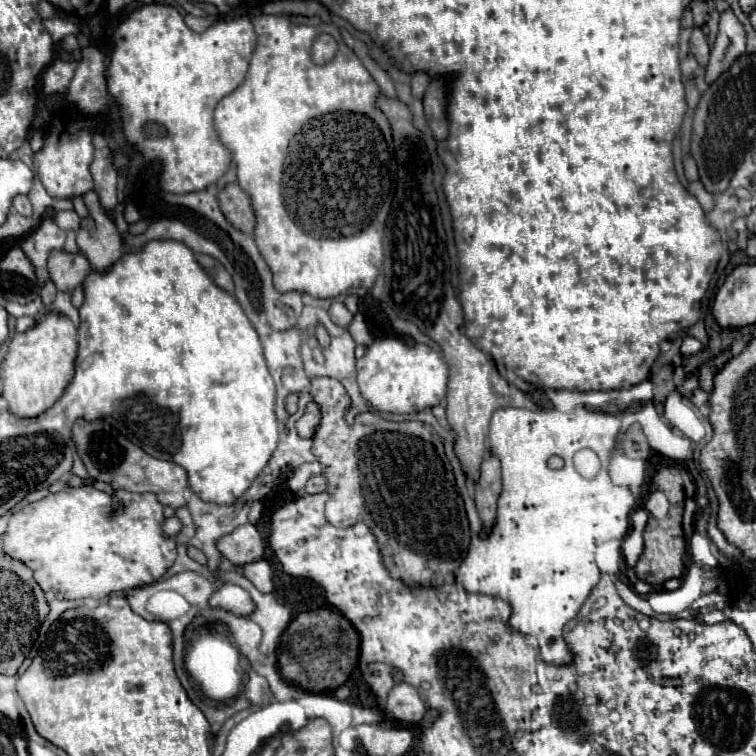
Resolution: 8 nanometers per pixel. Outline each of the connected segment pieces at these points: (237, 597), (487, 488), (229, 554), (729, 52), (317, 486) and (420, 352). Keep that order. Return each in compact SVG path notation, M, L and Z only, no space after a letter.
M224 584L220 590L216 590L210 604L214 608L224 608L228 612L236 612L236 616L252 614L252 600L250 600L248 592L236 584Z
M490 454L482 462L480 478L476 482L476 498L474 498L478 514L486 530L490 530L496 518L496 500L500 494L500 486L502 486L500 484L500 460L494 454Z
M244 524L218 542L218 550L234 566L244 566L263 558L264 541L256 526Z
M728 8L722 12L722 18L720 18L716 42L712 46L710 62L706 66L706 80L708 82L716 80L716 76L720 76L720 72L730 68L730 64L732 64L732 60L736 60L736 56L744 54L744 50L746 50L746 30L744 30L742 22L736 18L734 10Z
M314 474L306 484L308 494L318 494L318 492L324 492L324 490L326 490L326 478L322 474Z
M400 338L376 340L368 346L356 368L360 392L376 410L410 414L426 406L436 406L446 396L448 366L434 348L425 344L409 345Z

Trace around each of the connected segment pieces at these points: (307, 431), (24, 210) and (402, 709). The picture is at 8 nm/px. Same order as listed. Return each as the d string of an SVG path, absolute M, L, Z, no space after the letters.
M310 402L306 414L296 422L298 434L300 434L302 438L312 438L312 434L316 432L316 426L318 426L318 424L320 424L320 410L318 410L316 402Z
M16 196L14 198L14 202L12 202L12 206L14 206L14 210L16 212L20 212L22 216L30 216L32 214L32 206L30 206L30 200L28 200L28 196Z
M396 684L392 688L392 692L388 694L388 702L386 702L386 712L390 716L394 716L396 720L402 722L420 722L426 714L428 706L426 702L420 698L420 694L416 692L416 688L412 688L410 684Z

